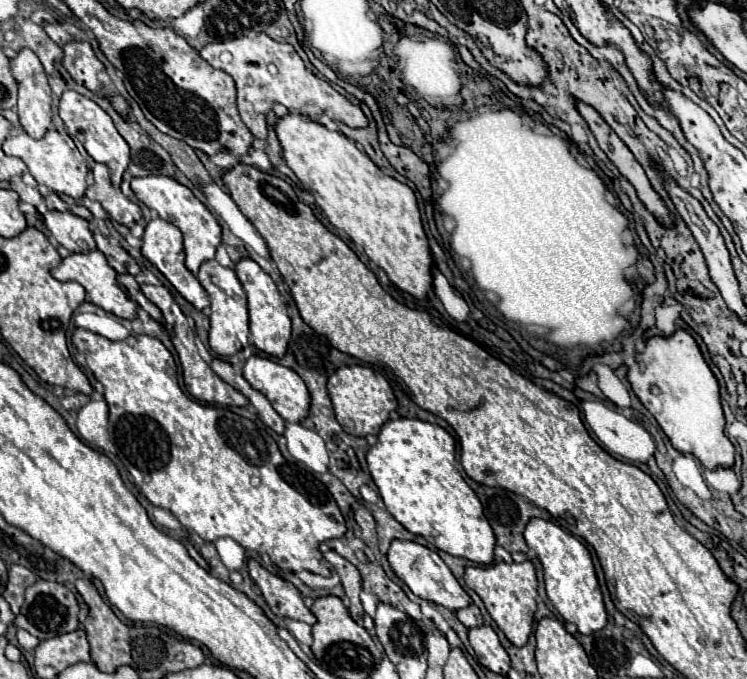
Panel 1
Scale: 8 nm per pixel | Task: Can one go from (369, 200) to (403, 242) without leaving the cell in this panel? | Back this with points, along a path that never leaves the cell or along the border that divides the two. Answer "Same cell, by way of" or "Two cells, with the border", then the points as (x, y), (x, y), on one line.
Same cell, by way of (386, 217)

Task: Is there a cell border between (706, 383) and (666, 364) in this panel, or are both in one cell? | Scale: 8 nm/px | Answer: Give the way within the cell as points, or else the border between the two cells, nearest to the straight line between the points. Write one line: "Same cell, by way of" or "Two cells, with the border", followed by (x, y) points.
Same cell, by way of (686, 369)

